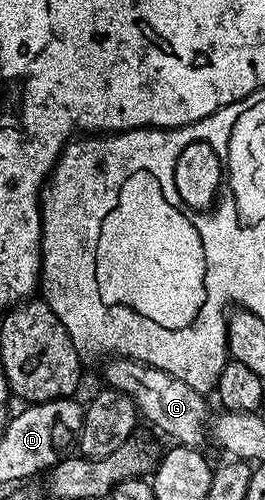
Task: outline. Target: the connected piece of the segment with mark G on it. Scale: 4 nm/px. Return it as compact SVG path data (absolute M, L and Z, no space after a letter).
M113 357L104 368L105 384L113 391L126 394L136 404L137 413L166 435L174 438L181 447L199 448L208 440L206 416L207 397L192 387L166 374L161 368L150 367L128 357Z

